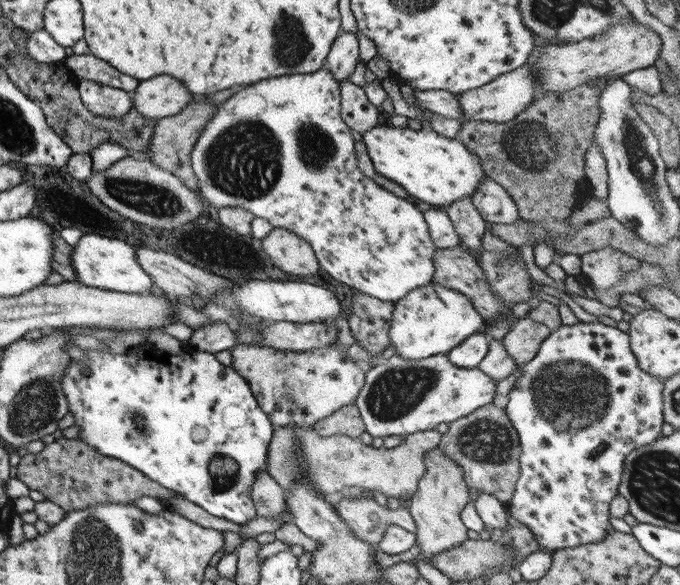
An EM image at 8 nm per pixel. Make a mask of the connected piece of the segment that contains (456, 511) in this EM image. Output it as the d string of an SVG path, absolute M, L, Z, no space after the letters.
M440 447L426 451L423 461L425 473L418 481L416 492L411 496L408 510L416 521L415 534L421 548L418 559L431 564L436 553L448 550L468 539L468 528L462 522L461 512L471 500L470 488L464 480L464 469Z

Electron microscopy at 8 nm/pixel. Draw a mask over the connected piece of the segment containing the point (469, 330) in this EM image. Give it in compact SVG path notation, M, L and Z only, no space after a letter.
M430 282L415 288L395 303L388 340L396 348L395 356L406 360L422 360L434 354L448 354L466 338L484 331L485 328L482 316L474 310L468 296Z

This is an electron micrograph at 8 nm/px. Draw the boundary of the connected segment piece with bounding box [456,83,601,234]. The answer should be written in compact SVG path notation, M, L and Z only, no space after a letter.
M595 83L577 86L566 92L550 92L525 106L508 122L464 121L456 138L479 158L485 174L506 189L520 219L538 223L552 234L562 234L569 227L568 217L579 206L580 196L590 189L584 176L585 154L594 141L596 125L600 120L599 92L600 84Z

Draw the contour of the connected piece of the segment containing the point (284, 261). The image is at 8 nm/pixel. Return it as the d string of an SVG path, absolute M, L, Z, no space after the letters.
M273 227L261 242L274 264L288 274L310 276L320 268L311 245L290 229Z

